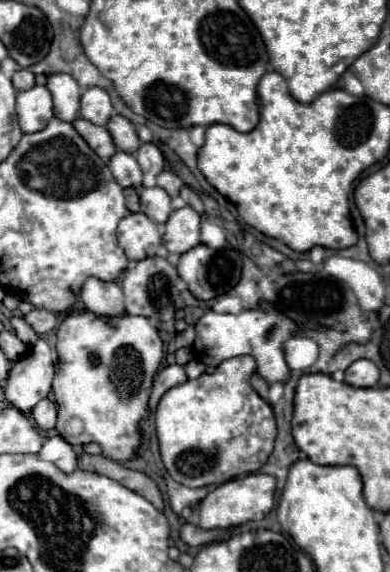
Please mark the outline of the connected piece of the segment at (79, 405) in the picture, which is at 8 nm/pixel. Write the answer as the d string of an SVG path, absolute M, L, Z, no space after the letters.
M73 309L65 319L63 323L59 325L57 329L57 371L55 371L55 381L53 381L53 395L55 395L55 403L57 403L57 411L59 411L59 417L57 417L57 433L71 445L87 445L87 443L99 443L103 447L103 455L105 457L111 457L115 461L127 461L135 455L137 447L141 445L141 433L139 433L139 421L147 415L147 401L149 401L149 393L151 393L151 385L153 385L153 379L155 379L155 373L159 369L159 363L163 359L163 341L159 337L158 329L155 329L149 319L145 317L131 317L131 315L125 315L125 317L115 317L115 327L111 327L103 317L95 315L95 313L89 313L89 311L77 311Z

